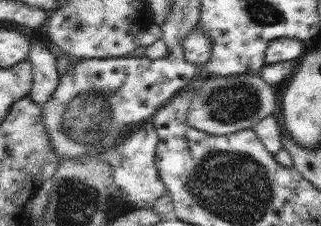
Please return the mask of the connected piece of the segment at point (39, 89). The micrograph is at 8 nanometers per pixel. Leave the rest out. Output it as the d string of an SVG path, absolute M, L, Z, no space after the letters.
M33 42L26 59L33 66L33 84L28 97L43 108L59 85L57 58L51 50L44 48L44 45Z

